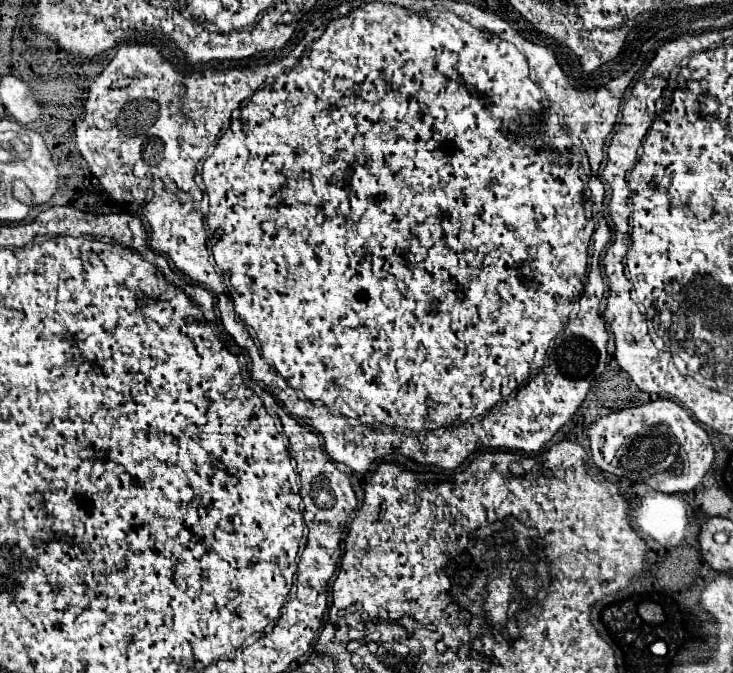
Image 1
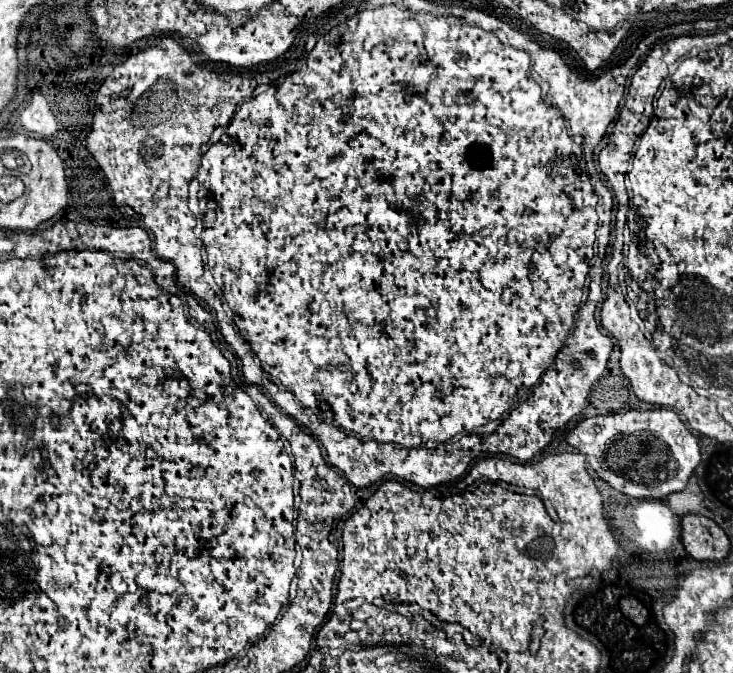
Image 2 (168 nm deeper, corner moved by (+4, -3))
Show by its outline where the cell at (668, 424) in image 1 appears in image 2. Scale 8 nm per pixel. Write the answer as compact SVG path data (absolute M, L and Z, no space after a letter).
M669 408L585 418L567 434L567 442L587 456L589 466L609 486L627 496L645 500L661 500L673 492L681 492L701 462L697 436L687 430L677 412Z

